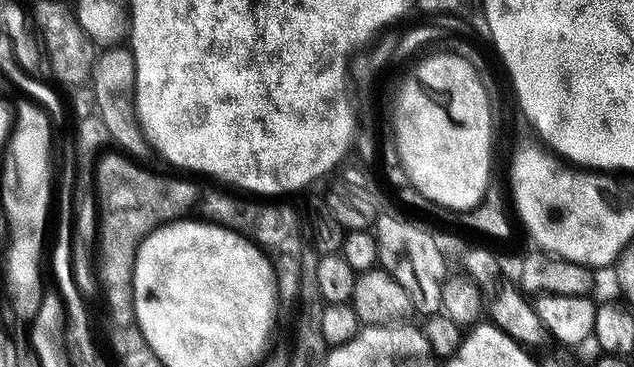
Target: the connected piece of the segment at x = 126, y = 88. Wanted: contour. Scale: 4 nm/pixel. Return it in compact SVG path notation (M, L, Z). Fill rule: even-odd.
M105 48L97 56L90 86L96 96L96 113L102 119L102 123L106 123L106 128L112 136L112 145L136 159L140 159L144 152L149 152L149 143L136 117L136 64L132 58L131 48Z

